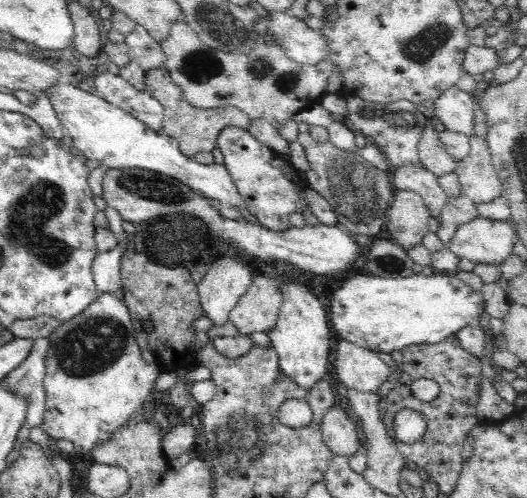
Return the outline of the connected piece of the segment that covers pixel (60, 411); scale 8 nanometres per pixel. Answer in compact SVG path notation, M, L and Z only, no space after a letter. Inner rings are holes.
M110 293L99 294L82 314L62 322L50 334L44 378L46 410L41 428L51 439L68 440L73 443L75 452L90 454L94 446L108 442L134 414L142 412L146 398L154 391L155 379L164 368L158 364L146 364L135 334L125 302Z

